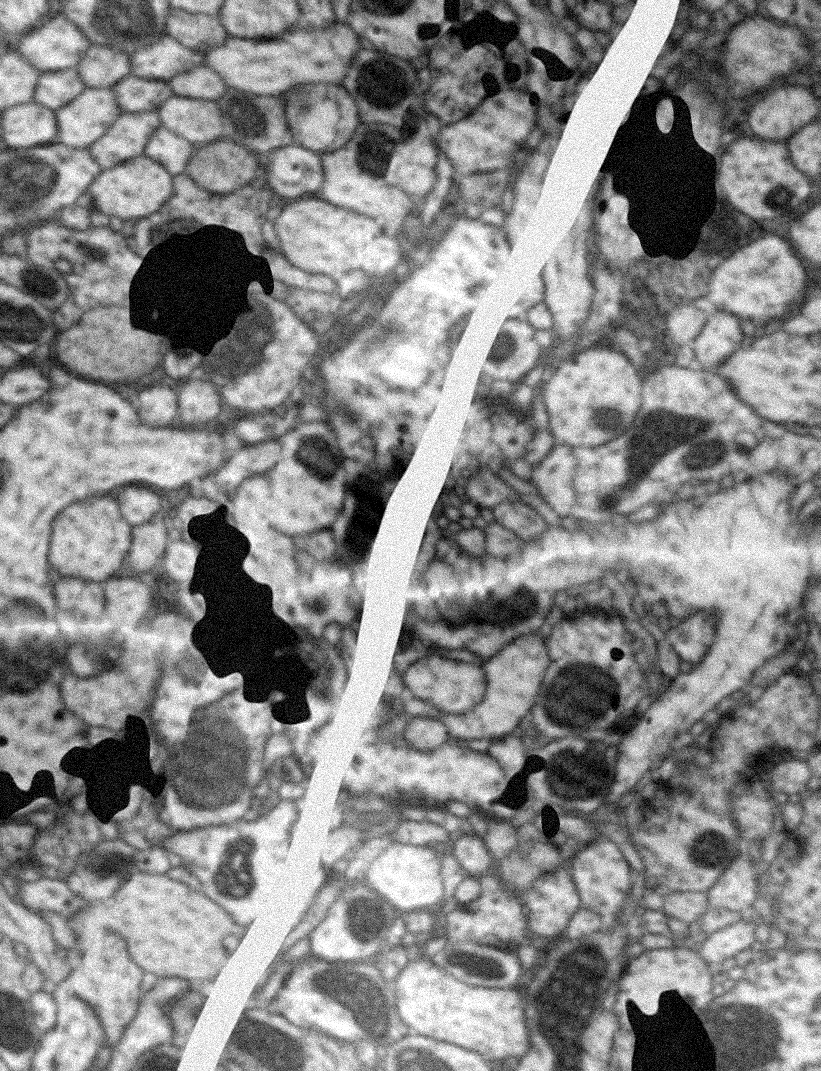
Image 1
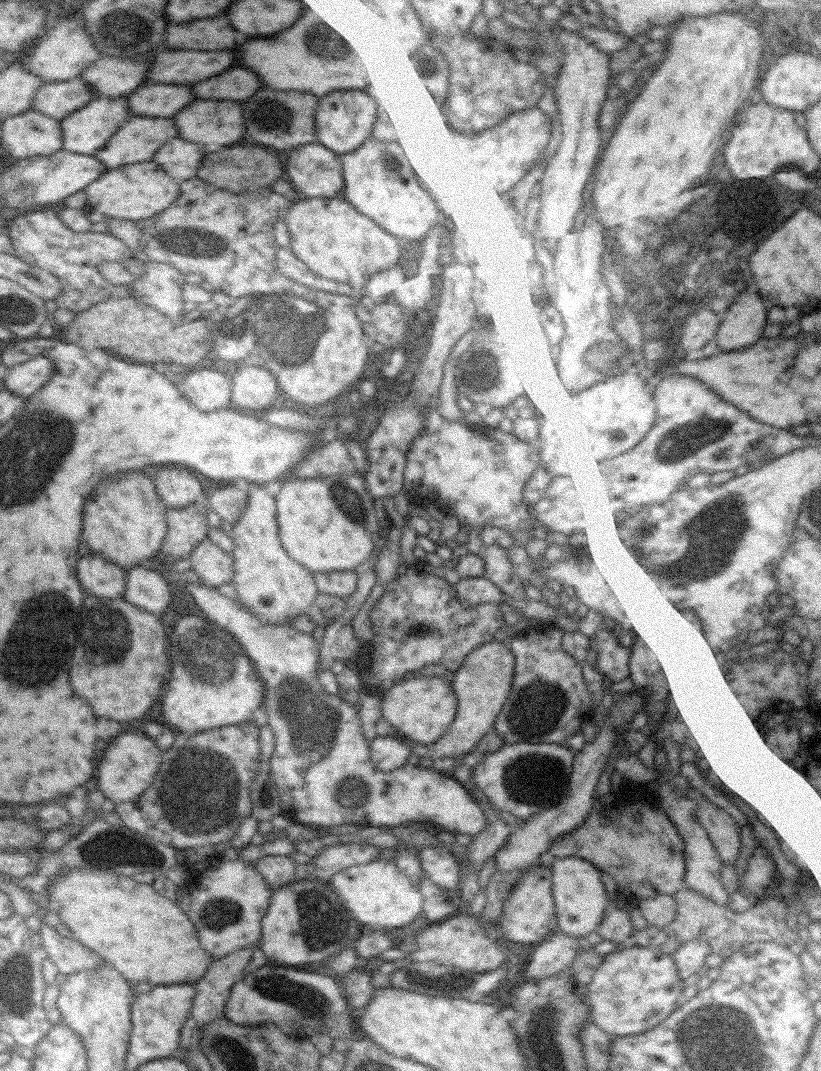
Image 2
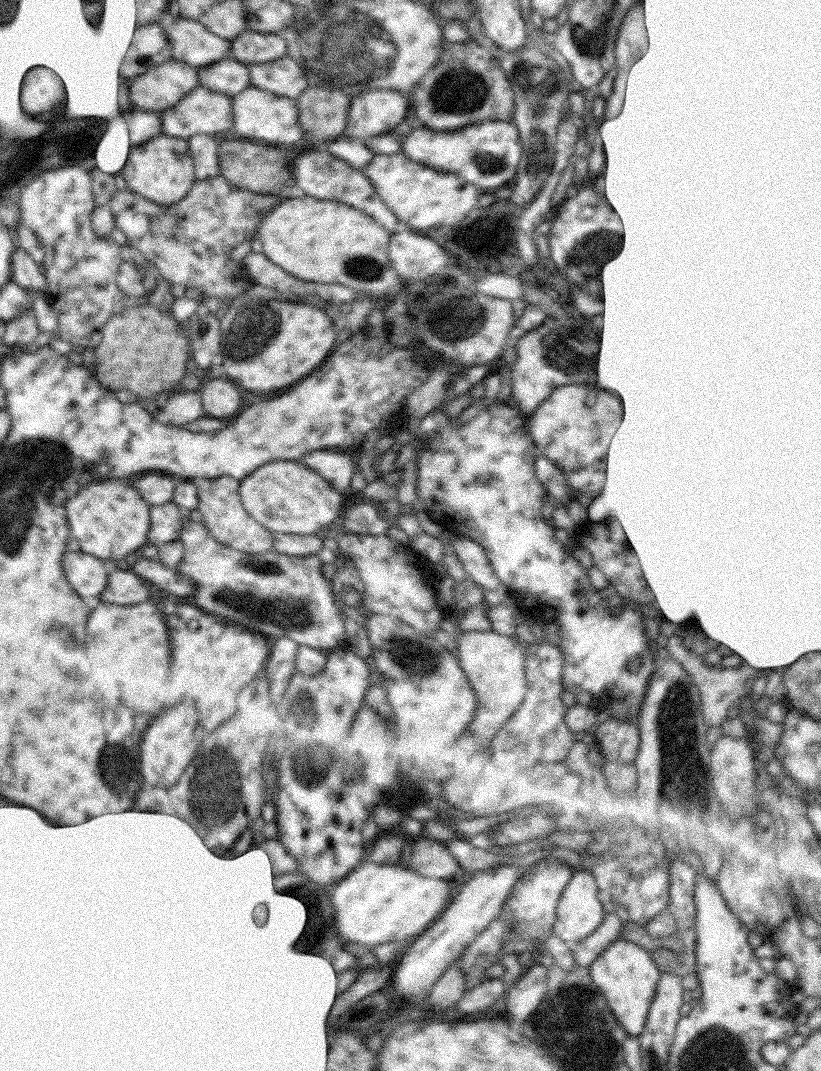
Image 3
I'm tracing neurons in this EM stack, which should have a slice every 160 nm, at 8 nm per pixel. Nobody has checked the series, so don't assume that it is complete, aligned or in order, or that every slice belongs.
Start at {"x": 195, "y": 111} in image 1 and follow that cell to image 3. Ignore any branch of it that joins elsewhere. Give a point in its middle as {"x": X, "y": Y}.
{"x": 257, "y": 114}

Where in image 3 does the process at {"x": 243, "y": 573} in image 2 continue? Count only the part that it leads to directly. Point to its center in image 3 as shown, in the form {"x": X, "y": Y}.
{"x": 220, "y": 505}

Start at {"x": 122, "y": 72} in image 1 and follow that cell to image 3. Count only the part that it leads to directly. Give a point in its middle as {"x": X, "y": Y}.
{"x": 192, "y": 43}

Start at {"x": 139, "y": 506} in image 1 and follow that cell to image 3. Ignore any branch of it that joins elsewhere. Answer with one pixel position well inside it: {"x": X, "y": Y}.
{"x": 156, "y": 489}

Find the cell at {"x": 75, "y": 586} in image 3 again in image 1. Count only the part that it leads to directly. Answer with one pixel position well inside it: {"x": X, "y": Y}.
{"x": 74, "y": 593}

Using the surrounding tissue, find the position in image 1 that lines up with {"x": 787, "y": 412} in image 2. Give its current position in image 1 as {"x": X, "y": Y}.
{"x": 774, "y": 410}

